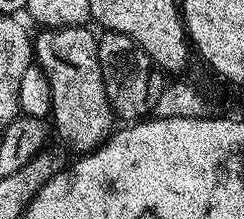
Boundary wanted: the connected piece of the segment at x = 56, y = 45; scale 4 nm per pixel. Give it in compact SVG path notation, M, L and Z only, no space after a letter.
M77 26L74 28L45 27L34 36L34 60L44 72L44 77L52 87L51 119L56 119L56 132L76 151L76 154L87 154L100 147L113 131L114 113L106 86L102 82L102 66L98 58L98 36L91 32L91 27Z

